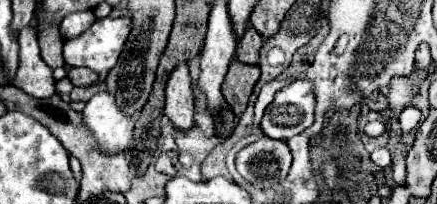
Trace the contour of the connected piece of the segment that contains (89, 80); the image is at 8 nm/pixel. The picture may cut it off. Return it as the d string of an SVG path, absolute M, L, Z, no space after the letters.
M73 67L67 75L75 87L89 87L99 81L99 75L87 67Z

